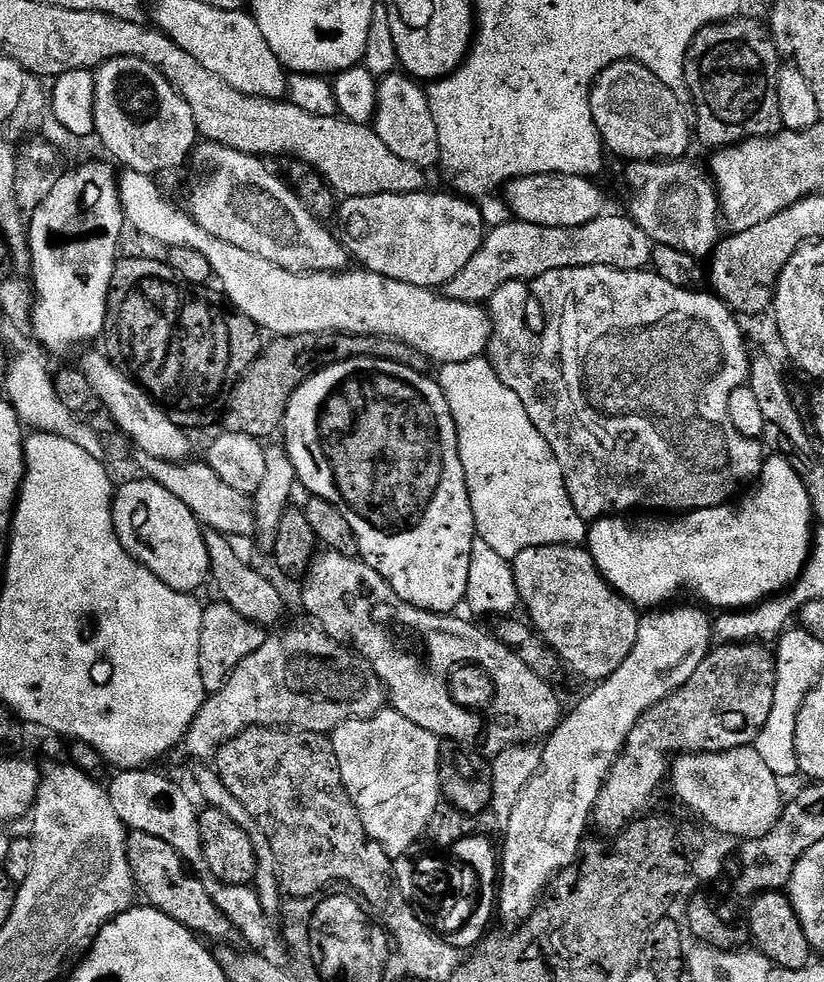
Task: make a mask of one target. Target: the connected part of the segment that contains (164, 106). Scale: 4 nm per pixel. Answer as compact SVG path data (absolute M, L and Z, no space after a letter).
M114 58L95 69L94 75L95 135L100 136L117 165L125 164L123 167L129 172L155 177L156 172L168 172L193 155L198 144L194 114L190 114L190 106L150 62L142 58Z

